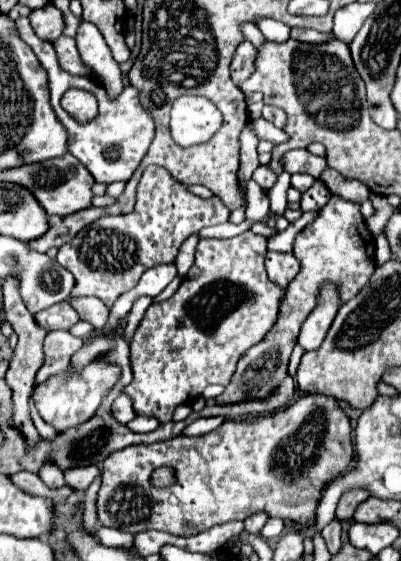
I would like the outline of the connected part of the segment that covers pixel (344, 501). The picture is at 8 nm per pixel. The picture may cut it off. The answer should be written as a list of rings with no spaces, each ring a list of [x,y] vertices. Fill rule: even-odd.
[[[353,488],[353,490],[345,492],[345,496],[341,496],[341,500],[339,500],[339,504],[337,504],[337,516],[339,516],[341,520],[351,520],[355,508],[357,508],[363,500],[367,500],[369,496],[371,496],[371,494],[365,492],[365,488]]]

